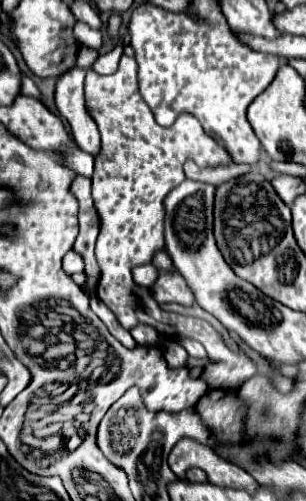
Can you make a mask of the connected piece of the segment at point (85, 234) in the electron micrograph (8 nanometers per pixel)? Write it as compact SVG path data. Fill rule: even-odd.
M75 176L71 182L71 190L77 190L79 200L79 233L73 249L84 260L84 273L99 279L100 268L95 258L94 249L99 234L99 216L91 198L91 180L85 176Z

